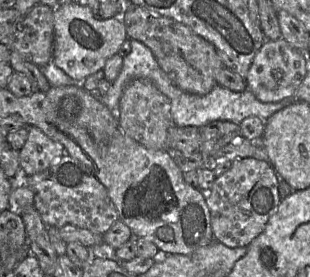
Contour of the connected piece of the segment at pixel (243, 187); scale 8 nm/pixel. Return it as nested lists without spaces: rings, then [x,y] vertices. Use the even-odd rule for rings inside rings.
[[[253,157],[236,159],[229,170],[215,178],[205,200],[214,239],[229,248],[247,247],[263,232],[281,201],[278,174],[268,161]]]

